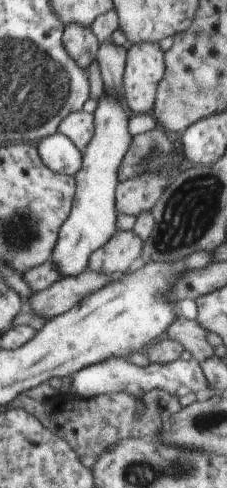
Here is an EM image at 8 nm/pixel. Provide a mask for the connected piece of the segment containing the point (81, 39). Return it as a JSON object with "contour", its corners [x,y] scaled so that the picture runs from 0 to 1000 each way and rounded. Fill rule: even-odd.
{"contour":[[[317,45],[286,53],[278,86],[300,109],[388,148],[388,135],[427,123],[441,92],[405,57]]]}

